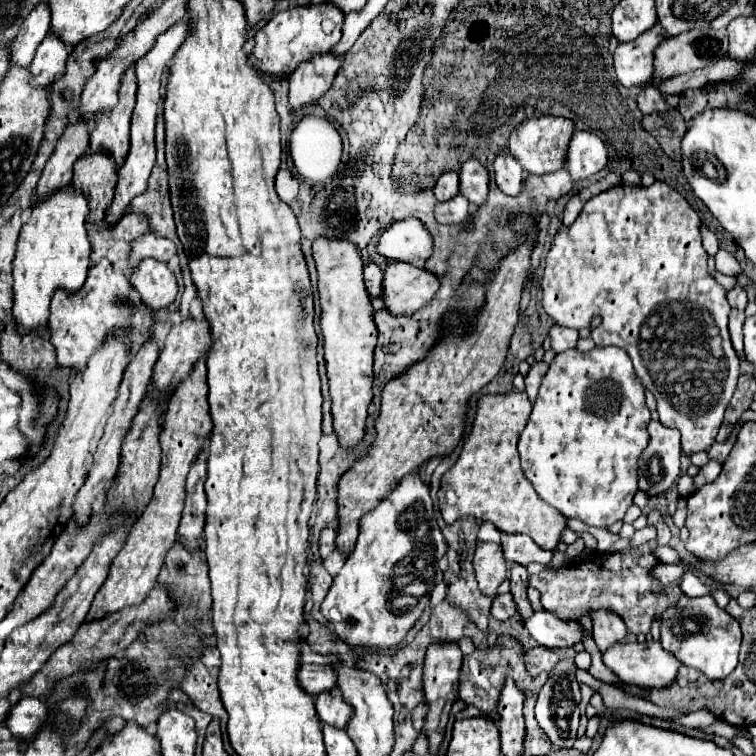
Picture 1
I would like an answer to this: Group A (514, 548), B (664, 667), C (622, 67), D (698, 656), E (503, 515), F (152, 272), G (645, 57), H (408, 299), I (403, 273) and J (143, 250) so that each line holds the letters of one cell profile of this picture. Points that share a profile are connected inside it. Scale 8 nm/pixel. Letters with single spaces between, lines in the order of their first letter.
A
B
C G
D
E
F
H I
J

